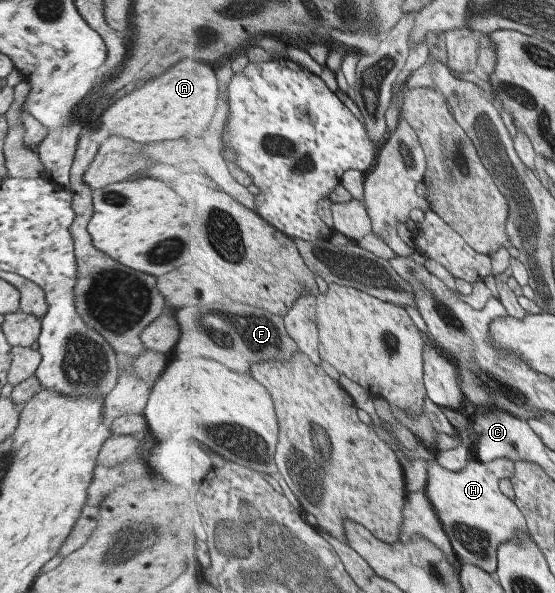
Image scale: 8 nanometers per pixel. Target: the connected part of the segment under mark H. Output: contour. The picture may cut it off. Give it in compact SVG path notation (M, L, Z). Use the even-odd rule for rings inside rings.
M506 457L492 462L474 459L464 470L459 471L448 470L435 459L426 464L429 477L425 493L433 504L460 563L476 565L494 574L499 569L500 546L516 541L521 533L525 537L529 530L522 509L500 490L500 480L511 480L515 475L515 462Z

